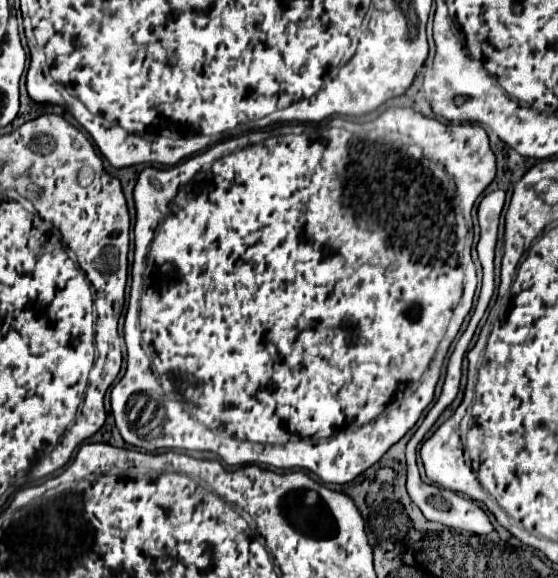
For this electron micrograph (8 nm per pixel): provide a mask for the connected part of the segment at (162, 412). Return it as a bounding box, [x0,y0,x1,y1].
[110,97,496,484]

